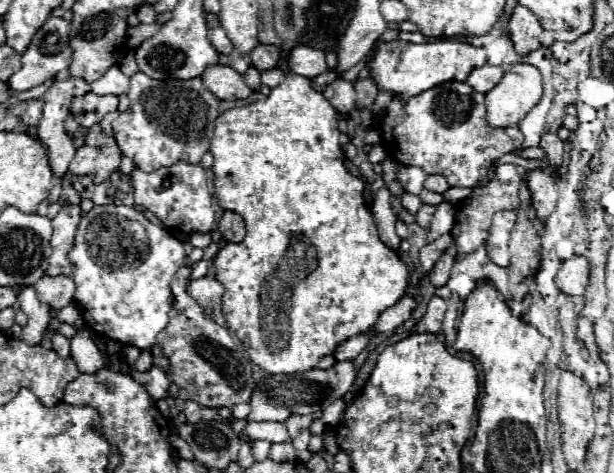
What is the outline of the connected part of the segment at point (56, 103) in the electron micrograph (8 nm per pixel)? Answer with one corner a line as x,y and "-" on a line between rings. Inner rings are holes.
56,78
54,84
48,88
48,92
44,94
44,112
42,112
42,118
40,118
40,124
38,124
38,136
40,140
46,144
48,148
48,160
50,160
50,168
56,176
62,176
66,170
68,170
68,164
72,162
74,154
76,154
76,148
70,140
70,136
64,132
64,120
68,118
70,114
70,102
72,98
76,96
84,96
90,92
90,84
84,80
84,78

